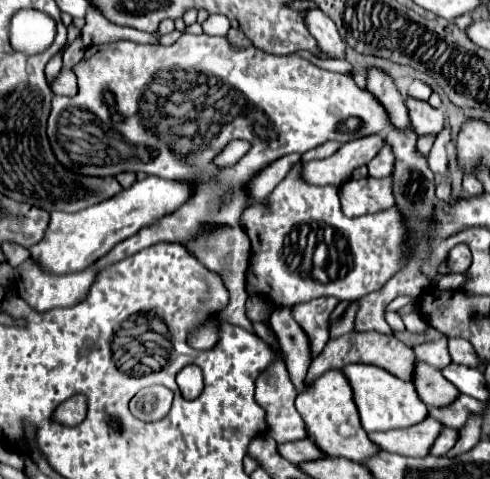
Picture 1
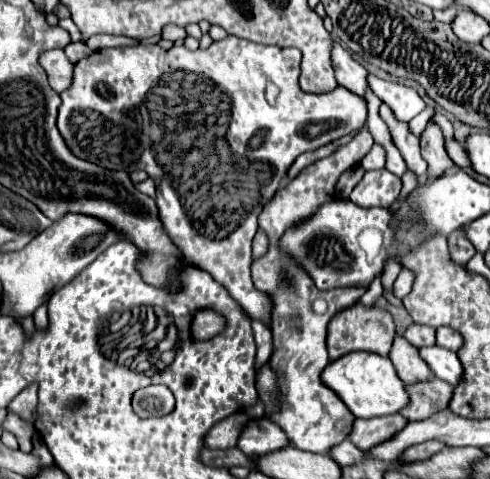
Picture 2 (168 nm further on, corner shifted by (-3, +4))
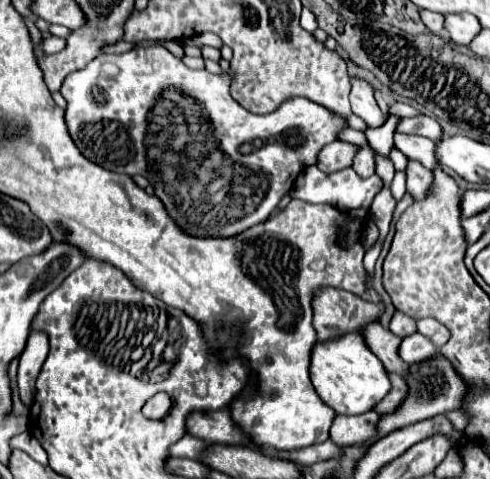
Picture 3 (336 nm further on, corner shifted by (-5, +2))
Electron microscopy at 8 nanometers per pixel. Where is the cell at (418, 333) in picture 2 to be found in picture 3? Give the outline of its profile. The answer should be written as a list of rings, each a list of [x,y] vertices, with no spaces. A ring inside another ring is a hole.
[[[396,311],[392,315],[392,321],[390,321],[390,331],[396,333],[398,337],[406,337],[406,335],[410,335],[410,333],[416,331],[414,319],[408,317],[408,315],[404,315],[404,313],[400,313],[400,311]]]

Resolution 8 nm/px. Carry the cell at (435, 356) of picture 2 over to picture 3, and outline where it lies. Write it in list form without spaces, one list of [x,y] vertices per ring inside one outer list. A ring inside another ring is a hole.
[[[412,333],[402,339],[402,343],[398,347],[398,355],[406,363],[418,363],[418,361],[424,361],[426,357],[434,357],[436,347],[430,343],[428,337],[424,337],[420,333]]]

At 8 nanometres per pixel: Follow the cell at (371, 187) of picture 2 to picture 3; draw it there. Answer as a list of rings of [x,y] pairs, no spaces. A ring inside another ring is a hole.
[[[310,167],[298,175],[298,181],[294,181],[290,197],[298,197],[308,203],[328,203],[340,211],[350,211],[350,209],[358,209],[358,207],[370,207],[374,195],[380,189],[382,189],[382,179],[378,175],[362,179],[356,175],[356,171],[352,167],[346,167],[336,173],[324,173],[318,167]]]

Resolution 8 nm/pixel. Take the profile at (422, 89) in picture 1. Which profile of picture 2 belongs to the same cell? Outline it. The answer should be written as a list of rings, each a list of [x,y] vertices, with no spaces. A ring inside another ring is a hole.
[[[368,75],[368,83],[372,87],[372,91],[390,105],[390,109],[394,111],[396,119],[400,121],[410,121],[412,117],[416,117],[420,111],[424,111],[426,103],[424,99],[418,95],[416,89],[406,87],[402,83],[396,81],[384,81],[376,75]]]

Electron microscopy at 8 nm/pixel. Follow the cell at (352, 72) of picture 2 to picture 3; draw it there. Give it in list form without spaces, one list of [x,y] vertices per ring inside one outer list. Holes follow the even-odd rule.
[[[352,79],[350,103],[352,103],[352,113],[362,117],[368,127],[382,127],[386,123],[386,117],[374,99],[370,83],[362,79]]]

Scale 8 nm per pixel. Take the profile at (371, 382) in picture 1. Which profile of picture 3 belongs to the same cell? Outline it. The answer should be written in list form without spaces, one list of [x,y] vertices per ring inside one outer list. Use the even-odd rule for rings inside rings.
[[[354,331],[328,339],[324,343],[318,341],[312,347],[310,379],[318,397],[322,397],[322,401],[326,401],[326,405],[340,415],[358,415],[372,411],[372,407],[390,391],[386,369],[382,367],[378,357],[370,353],[362,335]]]

